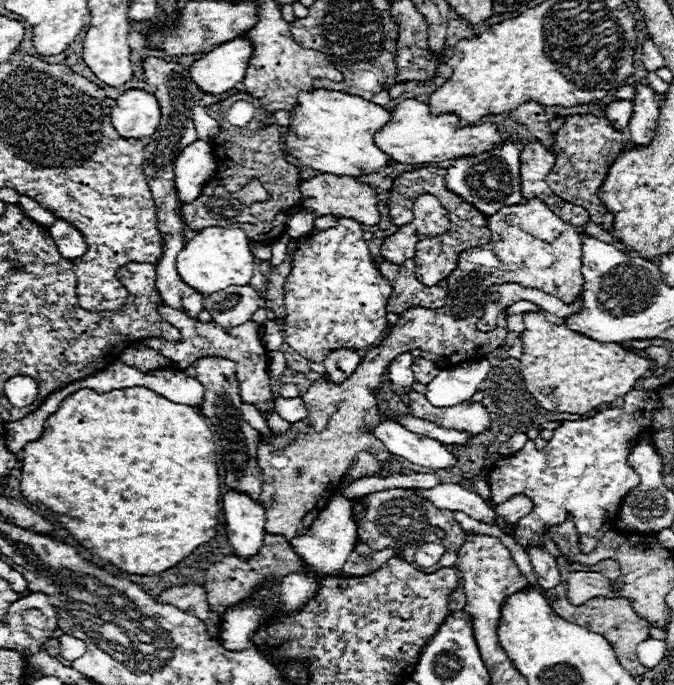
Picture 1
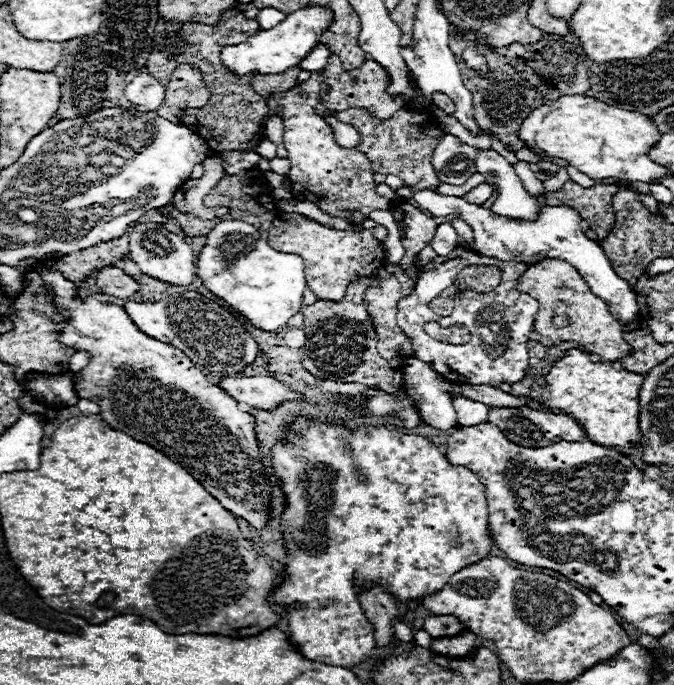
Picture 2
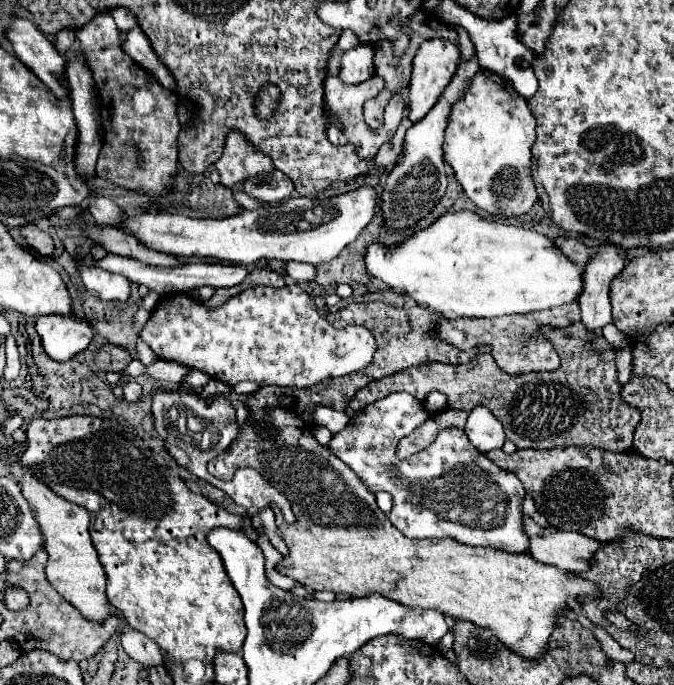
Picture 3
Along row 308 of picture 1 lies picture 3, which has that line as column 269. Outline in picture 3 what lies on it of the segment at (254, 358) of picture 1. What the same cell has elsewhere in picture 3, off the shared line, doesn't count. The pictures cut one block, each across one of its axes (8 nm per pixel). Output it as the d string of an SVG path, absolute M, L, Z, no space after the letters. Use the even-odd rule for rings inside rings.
M234 130L226 138L226 146L216 162L216 168L222 176L222 184L232 188L234 184L246 182L250 178L266 178L272 174L274 164L268 160L268 156L256 152L254 146Z

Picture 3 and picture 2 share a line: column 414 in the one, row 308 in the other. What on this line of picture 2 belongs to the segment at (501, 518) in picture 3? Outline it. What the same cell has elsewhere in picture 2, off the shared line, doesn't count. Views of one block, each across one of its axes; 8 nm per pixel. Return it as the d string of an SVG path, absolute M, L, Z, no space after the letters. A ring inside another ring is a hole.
M464 248L452 250L448 256L438 256L430 264L422 266L420 282L414 292L398 302L398 326L410 338L412 350L416 358L428 362L448 380L468 380L472 384L488 384L498 386L500 382L520 382L526 376L528 368L528 334L534 330L534 318L538 312L538 300L530 294L518 290L518 278L526 272L526 264L522 262L504 262L498 258L484 258L480 254L464 254ZM466 266L498 266L502 270L502 282L494 292L458 292L454 296L454 310L450 316L436 316L428 310L428 302L438 296L442 290L456 282L456 276ZM426 322L440 322L442 326L464 324L470 330L468 344L446 344L440 340L432 340L424 332Z

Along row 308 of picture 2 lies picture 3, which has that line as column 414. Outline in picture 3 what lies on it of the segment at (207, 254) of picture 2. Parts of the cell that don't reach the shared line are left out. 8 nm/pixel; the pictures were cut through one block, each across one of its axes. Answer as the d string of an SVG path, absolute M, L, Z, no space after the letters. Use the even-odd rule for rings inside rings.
M448 212L426 230L416 232L396 248L370 244L366 254L368 272L394 290L404 290L420 306L442 312L448 318L494 318L506 314L530 314L576 302L582 292L582 270L562 254L554 242L534 230L488 222L474 212Z

